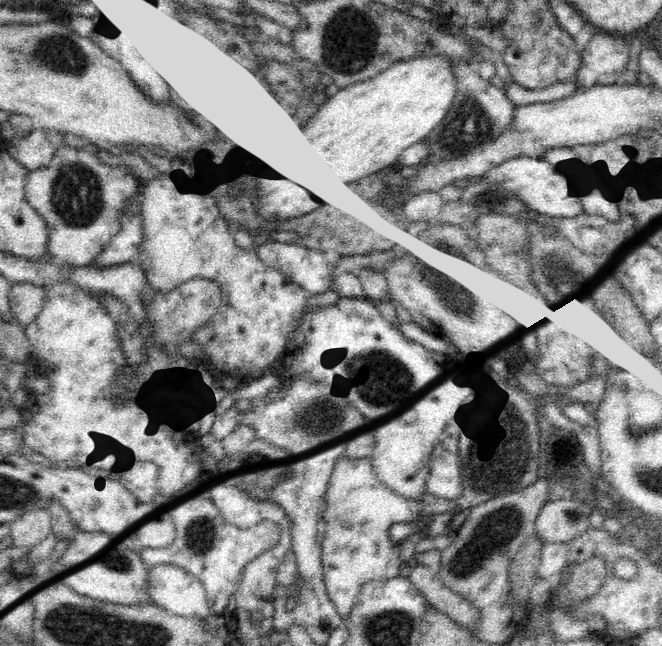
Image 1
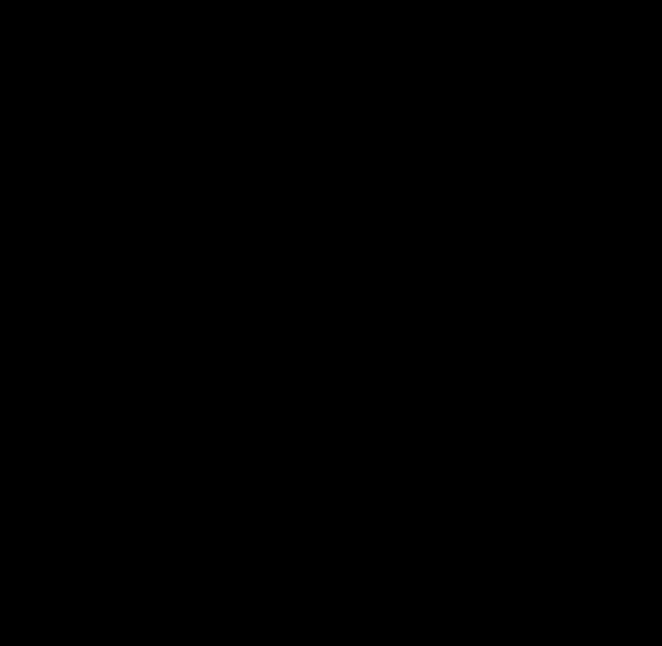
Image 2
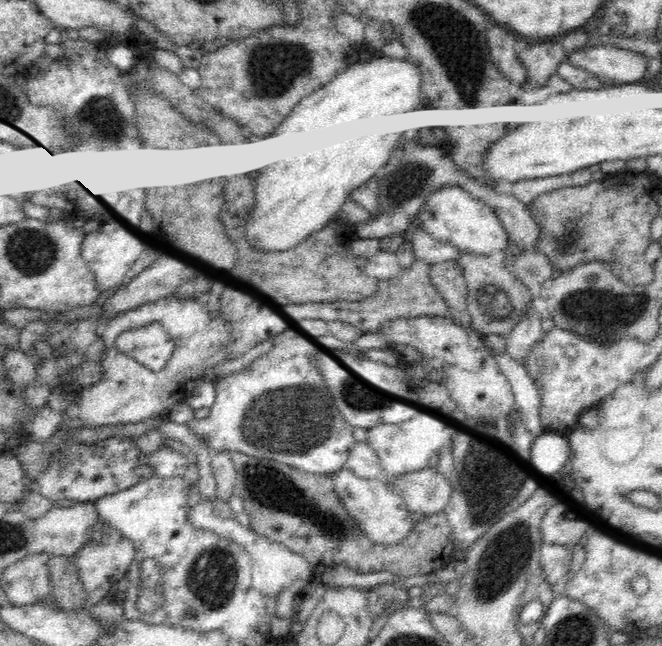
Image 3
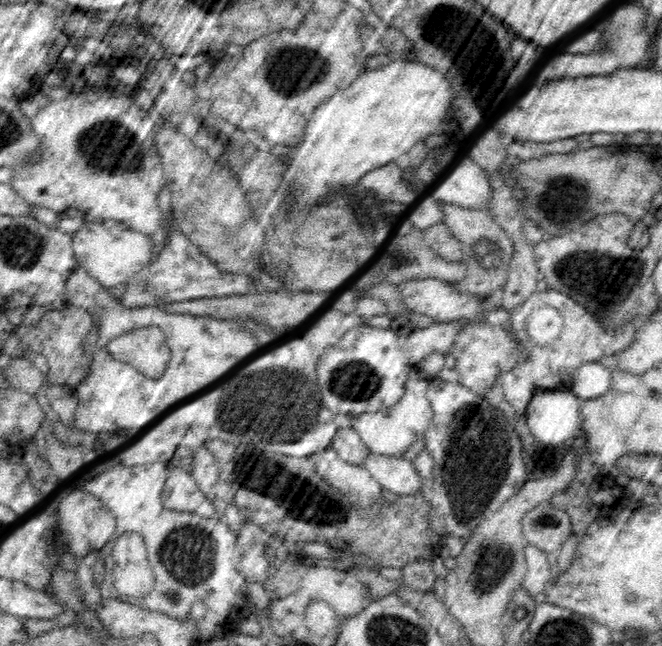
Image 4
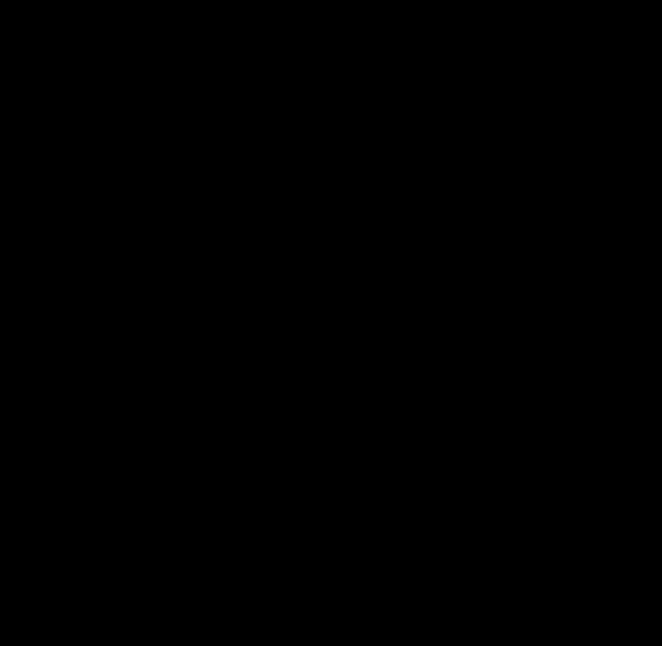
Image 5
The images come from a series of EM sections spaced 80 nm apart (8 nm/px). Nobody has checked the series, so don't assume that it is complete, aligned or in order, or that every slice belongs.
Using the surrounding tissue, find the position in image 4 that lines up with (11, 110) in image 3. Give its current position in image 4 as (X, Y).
(21, 128)

